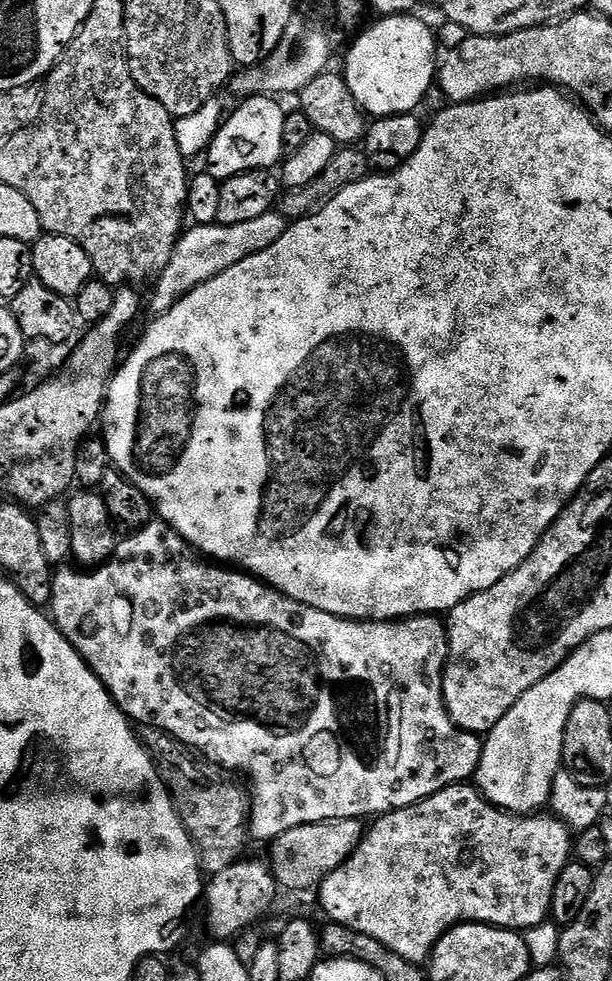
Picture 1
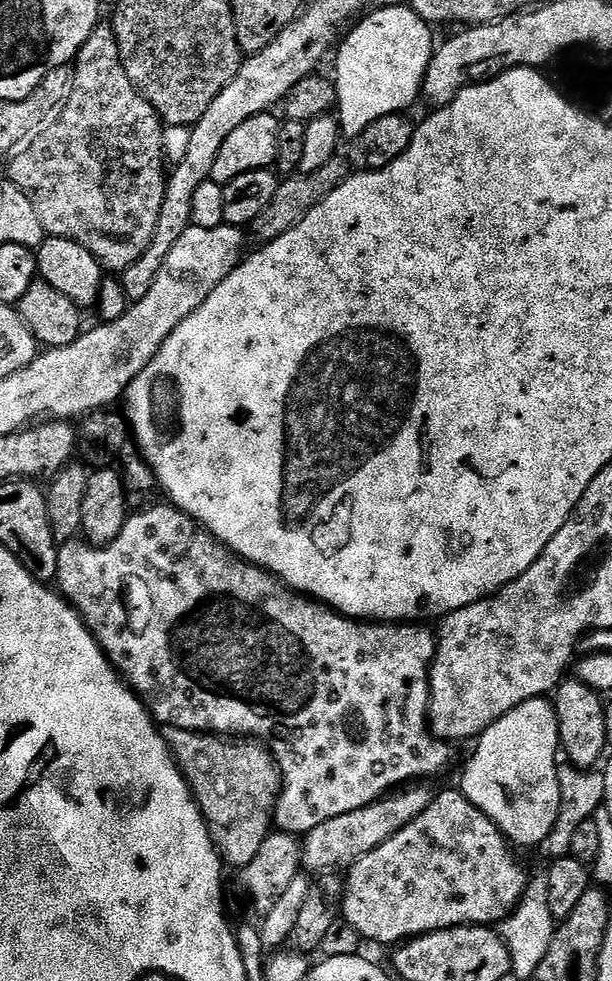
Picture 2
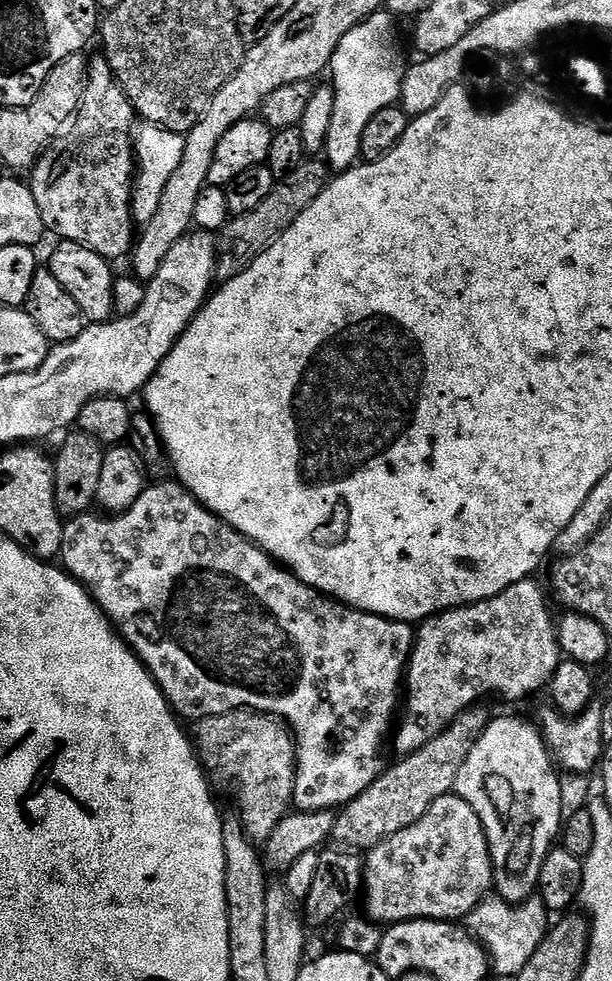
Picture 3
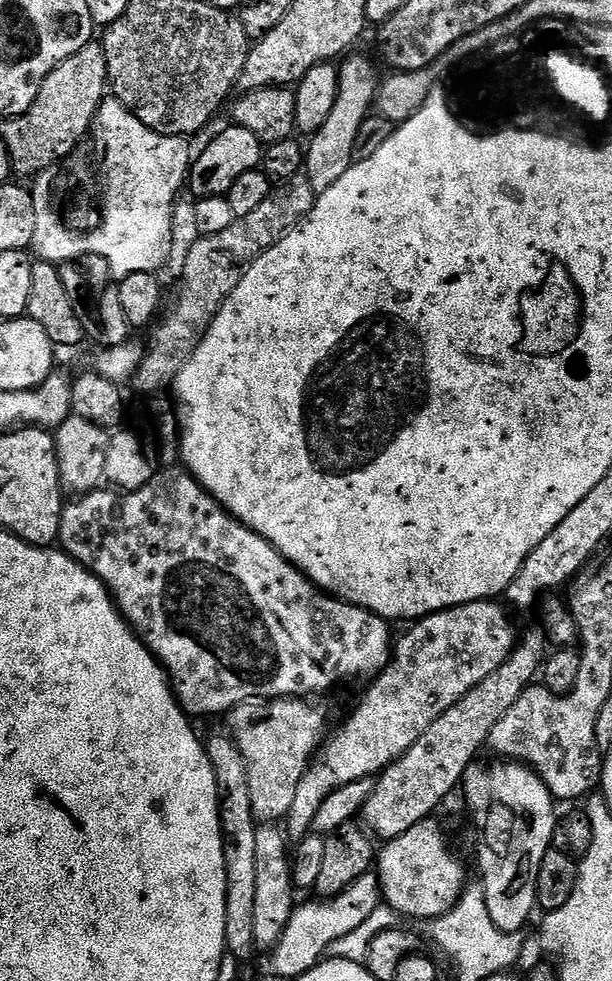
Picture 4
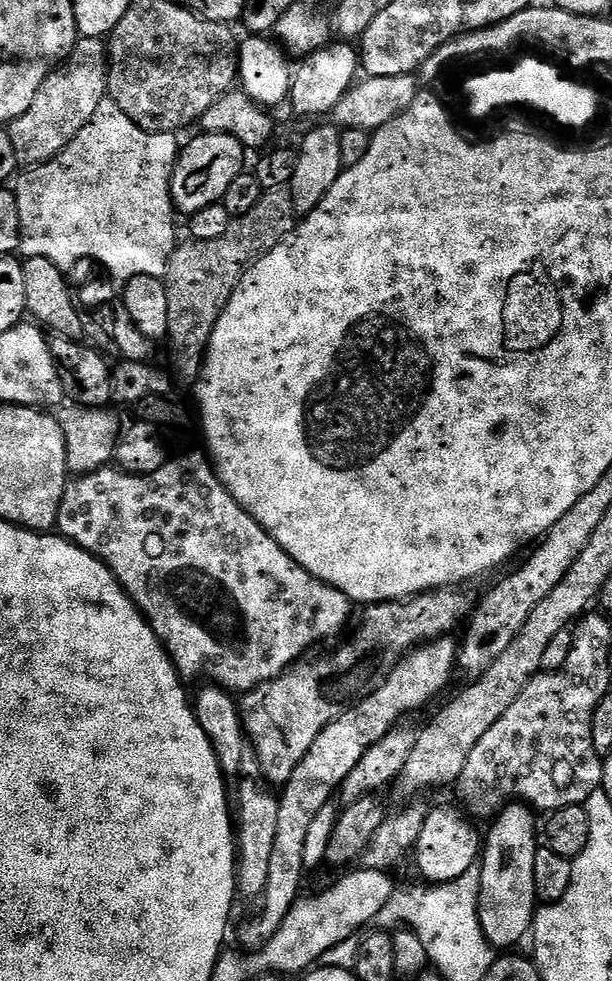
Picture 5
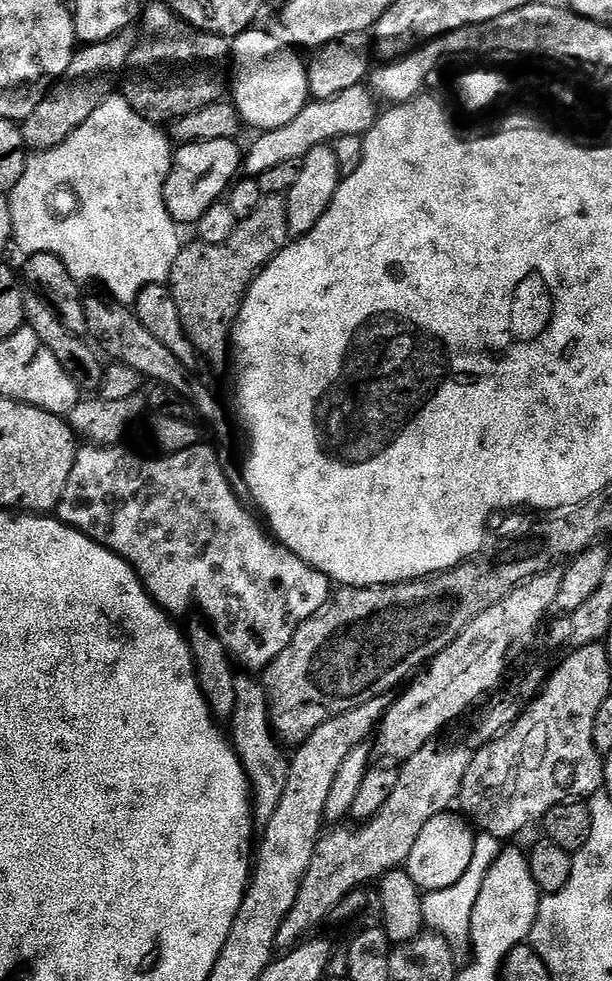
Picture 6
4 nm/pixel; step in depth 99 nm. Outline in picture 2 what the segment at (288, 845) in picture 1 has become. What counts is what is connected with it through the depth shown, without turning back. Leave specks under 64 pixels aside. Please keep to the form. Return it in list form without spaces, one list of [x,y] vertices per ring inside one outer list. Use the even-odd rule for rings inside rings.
[[[413,782],[403,785],[375,800],[370,806],[362,806],[362,810],[350,810],[350,814],[338,814],[338,818],[330,818],[330,822],[322,822],[322,826],[314,826],[302,840],[302,864],[309,873],[319,874],[333,870],[347,870],[370,850],[382,846],[402,826],[408,826],[432,804],[434,789],[428,782]]]

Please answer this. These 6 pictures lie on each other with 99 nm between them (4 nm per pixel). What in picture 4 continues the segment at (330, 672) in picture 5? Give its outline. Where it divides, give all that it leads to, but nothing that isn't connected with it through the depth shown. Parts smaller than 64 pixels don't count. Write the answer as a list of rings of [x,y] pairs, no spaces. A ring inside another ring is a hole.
[[[257,698],[247,704],[238,704],[227,713],[227,731],[232,741],[242,750],[246,762],[246,774],[250,782],[250,802],[252,812],[260,822],[280,822],[287,817],[290,806],[294,806],[294,794],[298,782],[302,782],[304,772],[315,757],[325,737],[324,723],[328,716],[316,705],[304,698]]]

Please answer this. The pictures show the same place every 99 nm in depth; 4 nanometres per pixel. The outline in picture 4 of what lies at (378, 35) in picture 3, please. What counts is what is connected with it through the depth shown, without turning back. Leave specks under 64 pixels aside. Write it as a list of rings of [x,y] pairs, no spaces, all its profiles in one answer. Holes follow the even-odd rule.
[[[351,56],[343,61],[345,64],[339,65],[338,98],[334,102],[334,110],[330,110],[330,118],[326,118],[322,130],[311,133],[309,140],[312,141],[307,141],[306,144],[306,175],[317,194],[334,186],[334,182],[338,182],[338,178],[342,178],[342,174],[346,174],[346,170],[352,167],[354,138],[374,108],[378,91],[376,68],[364,56]]]

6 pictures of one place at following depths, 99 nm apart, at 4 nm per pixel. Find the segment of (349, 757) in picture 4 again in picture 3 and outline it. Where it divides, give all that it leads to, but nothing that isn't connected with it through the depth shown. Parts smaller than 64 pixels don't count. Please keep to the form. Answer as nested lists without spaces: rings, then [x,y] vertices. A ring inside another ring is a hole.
[[[529,578],[502,590],[494,598],[486,598],[464,608],[452,608],[438,616],[429,616],[415,629],[412,653],[408,657],[406,675],[402,681],[406,695],[402,700],[400,729],[395,729],[396,748],[401,757],[418,751],[426,742],[438,738],[468,708],[475,708],[487,696],[501,696],[504,700],[524,700],[535,692],[549,687],[562,663],[559,642],[556,637],[554,616],[548,609],[544,592]]]

